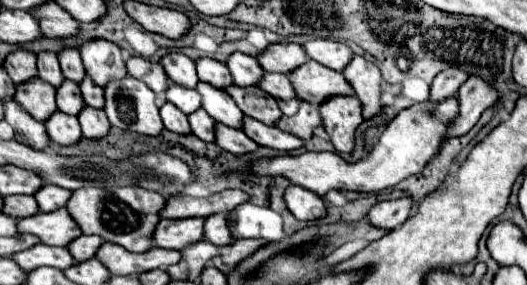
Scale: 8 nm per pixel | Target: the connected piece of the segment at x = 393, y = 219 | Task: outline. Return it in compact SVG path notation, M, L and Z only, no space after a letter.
M398 198L398 200L386 200L386 202L378 202L370 212L368 212L368 220L374 226L386 228L386 230L394 230L396 226L402 226L412 210L414 202L410 202L410 198Z

